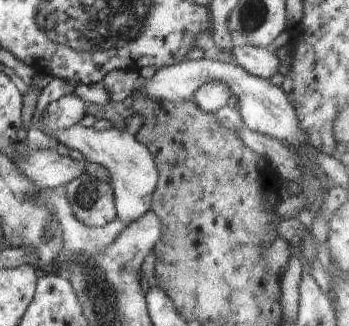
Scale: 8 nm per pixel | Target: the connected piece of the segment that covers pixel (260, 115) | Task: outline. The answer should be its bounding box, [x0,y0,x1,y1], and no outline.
[135,59,306,148]

